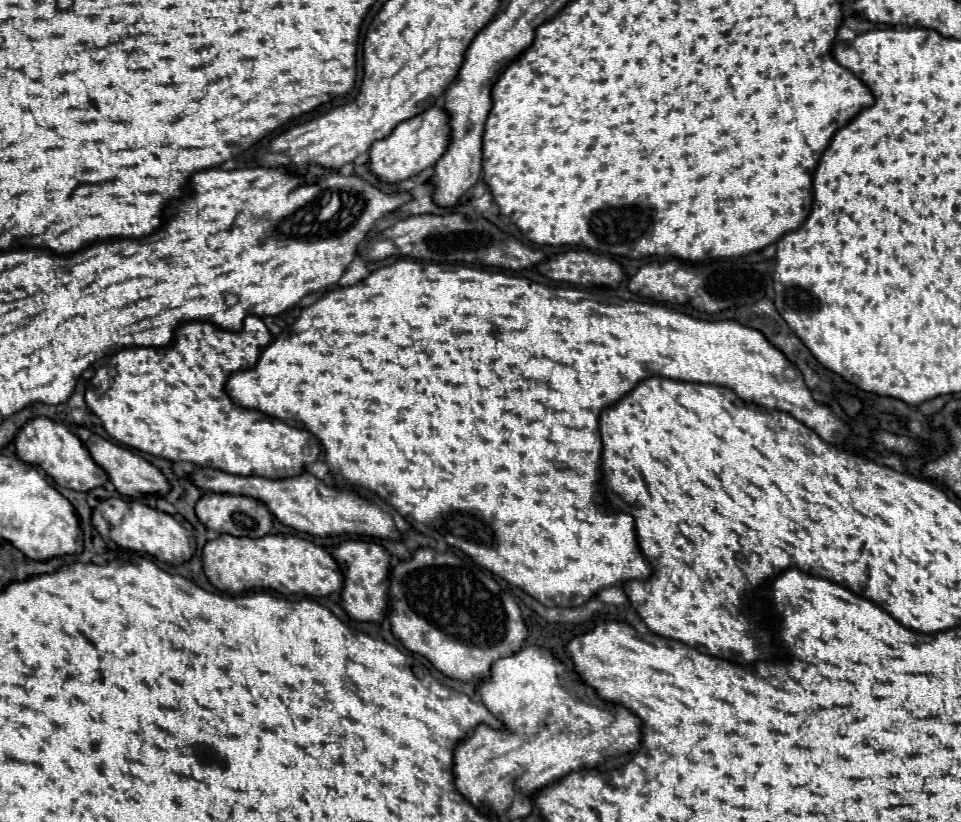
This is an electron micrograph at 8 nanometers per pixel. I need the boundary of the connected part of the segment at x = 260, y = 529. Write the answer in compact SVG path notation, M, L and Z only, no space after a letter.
M206 493L196 503L196 515L206 529L214 529L218 533L230 533L234 537L250 537L258 539L270 533L272 529L272 513L262 501L244 495L224 495L224 493Z

